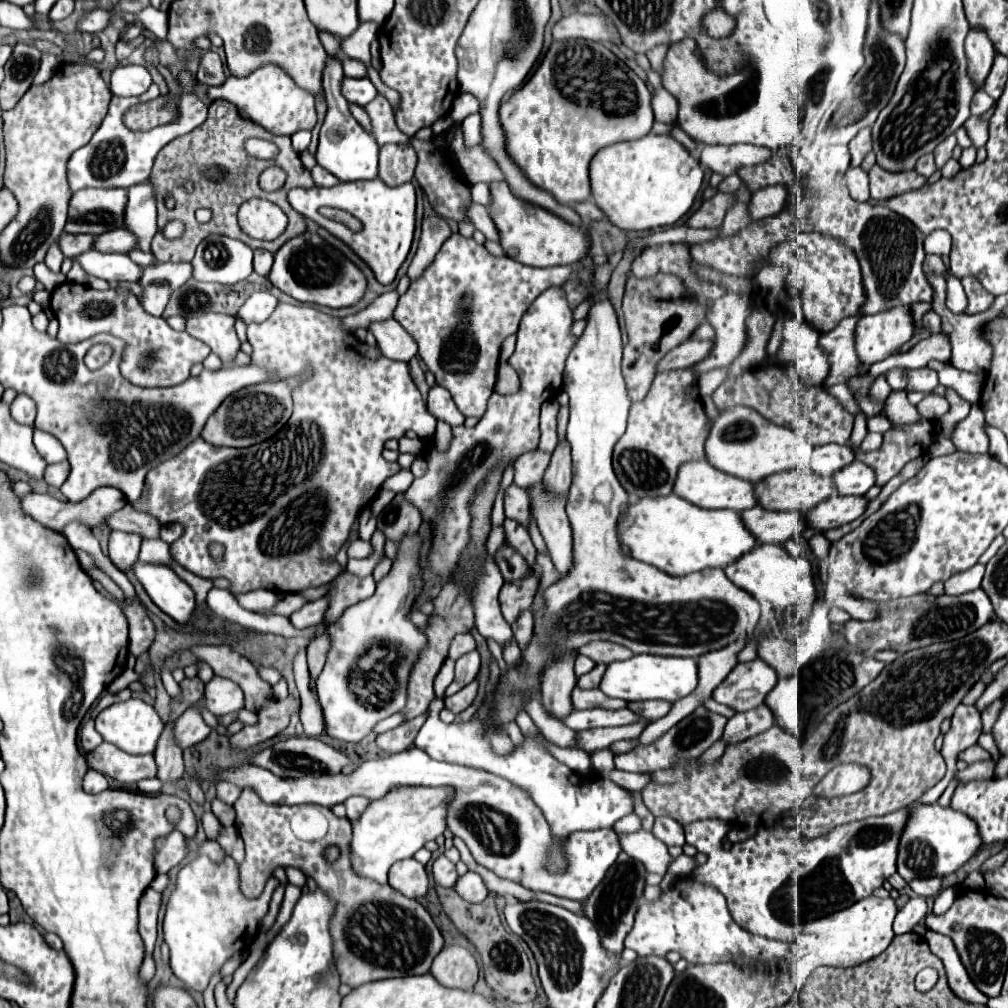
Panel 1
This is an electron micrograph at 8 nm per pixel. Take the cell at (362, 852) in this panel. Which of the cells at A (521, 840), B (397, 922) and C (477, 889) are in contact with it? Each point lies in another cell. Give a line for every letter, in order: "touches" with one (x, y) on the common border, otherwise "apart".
A: touches (423, 786)
B: touches (352, 868)
C: apart

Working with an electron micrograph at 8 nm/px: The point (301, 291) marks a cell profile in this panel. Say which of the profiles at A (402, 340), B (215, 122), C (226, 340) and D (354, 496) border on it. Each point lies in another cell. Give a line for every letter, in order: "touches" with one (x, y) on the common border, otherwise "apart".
A: apart
B: touches (289, 239)
C: apart
D: touches (306, 303)

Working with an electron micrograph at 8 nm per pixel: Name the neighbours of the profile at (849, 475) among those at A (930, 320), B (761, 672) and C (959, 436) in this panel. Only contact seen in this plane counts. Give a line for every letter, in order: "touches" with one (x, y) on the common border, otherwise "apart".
A: apart
B: apart
C: apart

